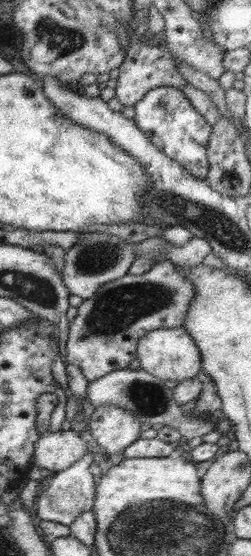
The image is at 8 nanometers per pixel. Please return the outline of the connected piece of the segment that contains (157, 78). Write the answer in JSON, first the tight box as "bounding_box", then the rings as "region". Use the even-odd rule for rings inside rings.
{"bounding_box":[114,42,188,107],"region":[[[130,42],[128,49],[125,51],[124,61],[117,67],[119,70],[116,79],[116,86],[114,96],[125,107],[133,107],[133,105],[140,101],[140,98],[150,89],[160,86],[168,86],[182,89],[184,84],[188,84],[182,75],[176,69],[173,57],[168,50],[160,49],[154,45],[144,43]]]}

